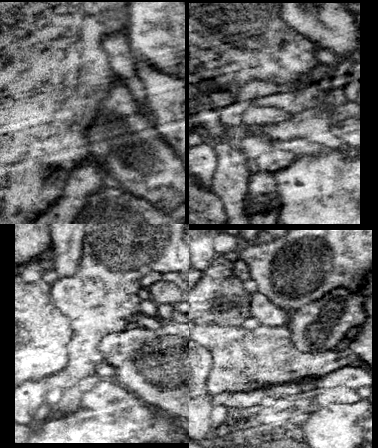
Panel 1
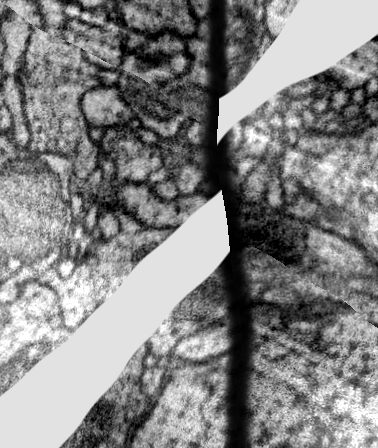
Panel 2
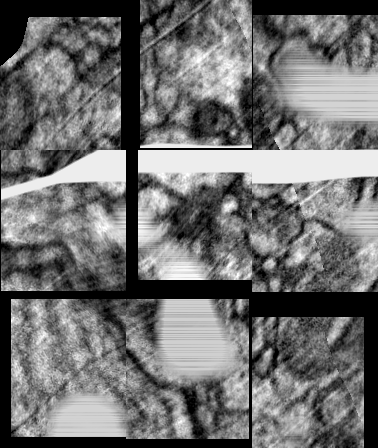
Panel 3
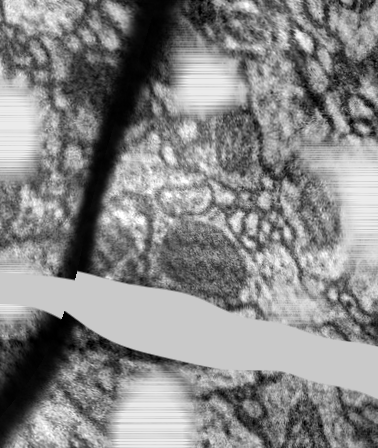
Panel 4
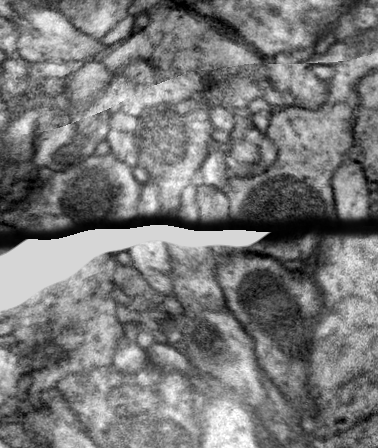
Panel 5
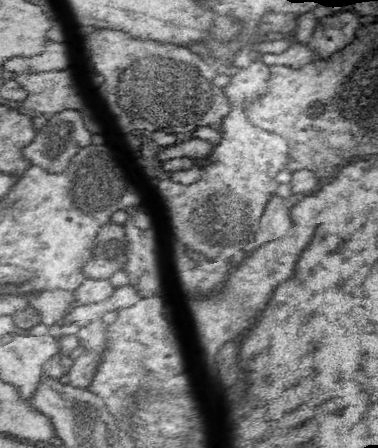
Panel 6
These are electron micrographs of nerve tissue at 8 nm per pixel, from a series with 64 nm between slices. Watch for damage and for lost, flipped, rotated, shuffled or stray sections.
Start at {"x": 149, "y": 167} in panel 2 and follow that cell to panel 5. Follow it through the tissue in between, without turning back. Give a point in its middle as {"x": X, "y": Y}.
{"x": 173, "y": 144}

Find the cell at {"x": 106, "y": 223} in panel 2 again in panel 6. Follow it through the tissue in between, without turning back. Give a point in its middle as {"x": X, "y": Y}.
{"x": 188, "y": 176}

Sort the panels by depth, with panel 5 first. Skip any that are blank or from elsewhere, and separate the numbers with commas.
5, 4, 1, 3, 6, 2

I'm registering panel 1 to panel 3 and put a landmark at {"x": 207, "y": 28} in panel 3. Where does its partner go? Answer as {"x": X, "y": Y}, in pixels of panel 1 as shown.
{"x": 355, "y": 185}

